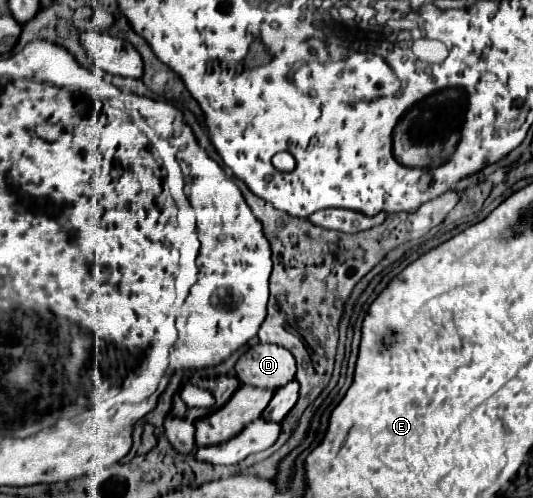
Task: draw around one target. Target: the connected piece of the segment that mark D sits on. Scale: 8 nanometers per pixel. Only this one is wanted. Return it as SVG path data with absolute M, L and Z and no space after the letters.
M258 343L250 347L236 363L236 373L242 383L278 389L296 375L294 355L272 343Z

